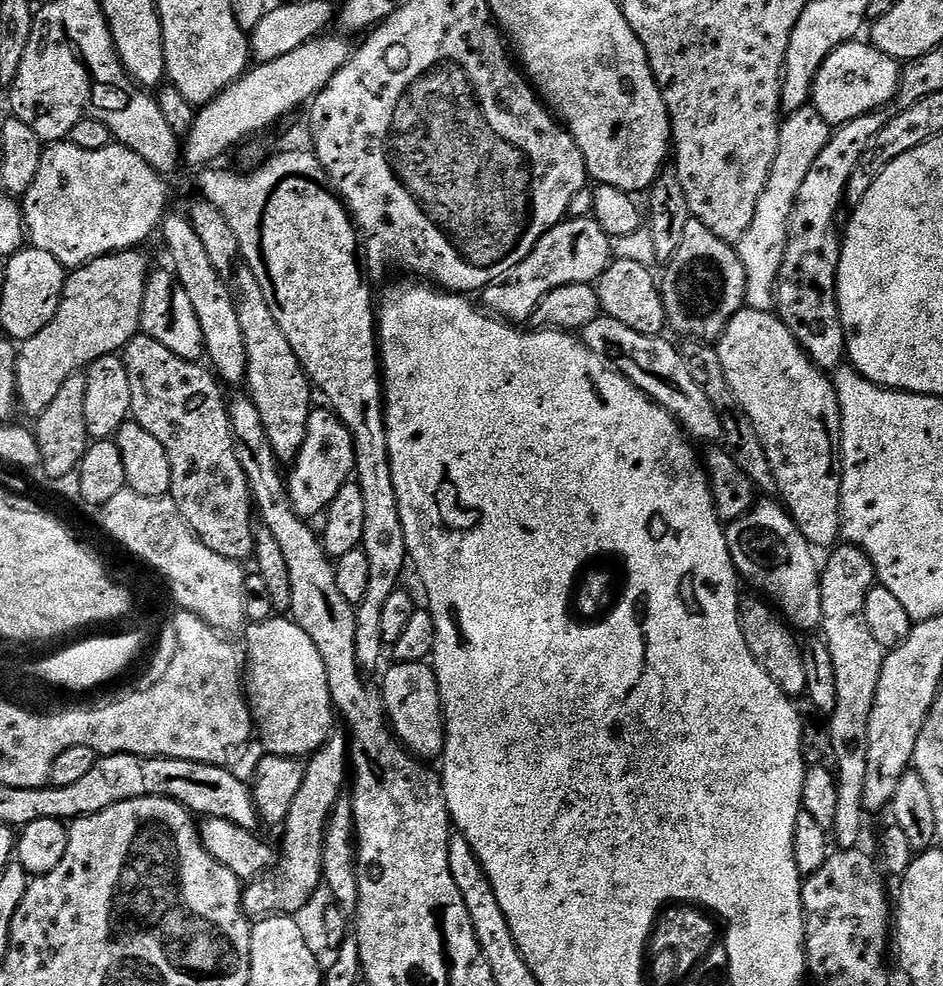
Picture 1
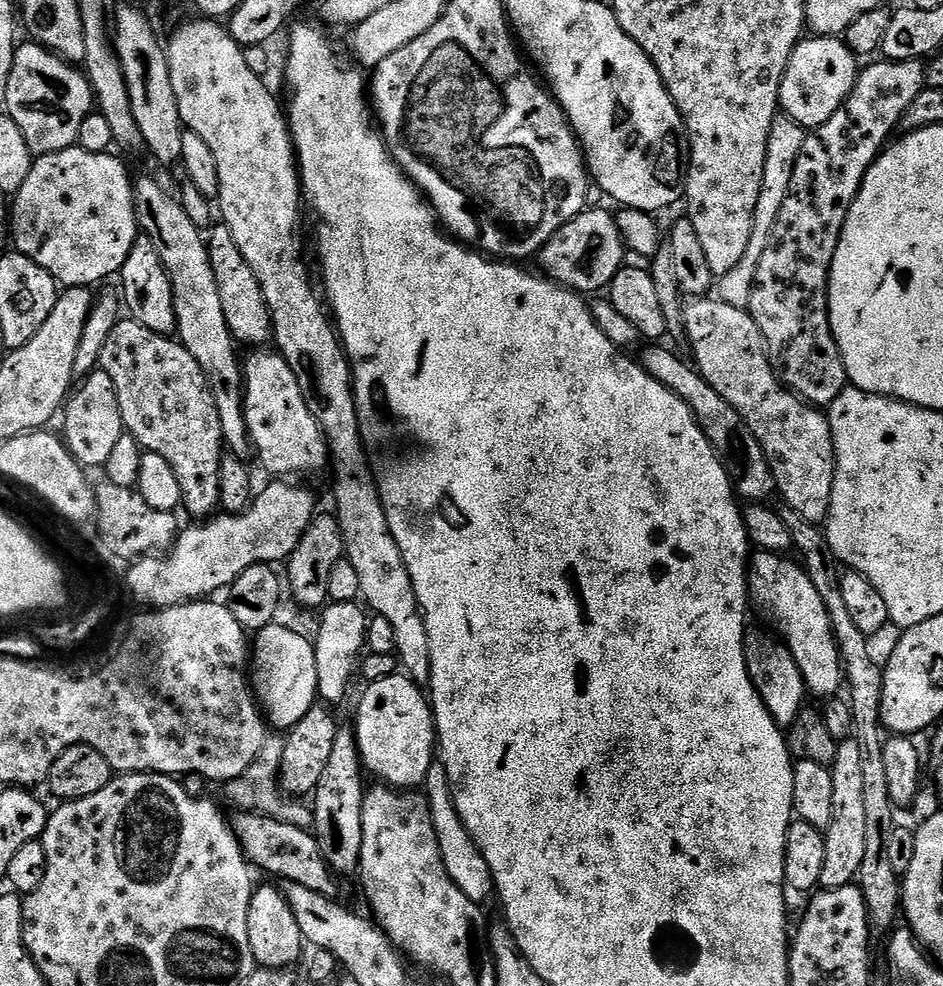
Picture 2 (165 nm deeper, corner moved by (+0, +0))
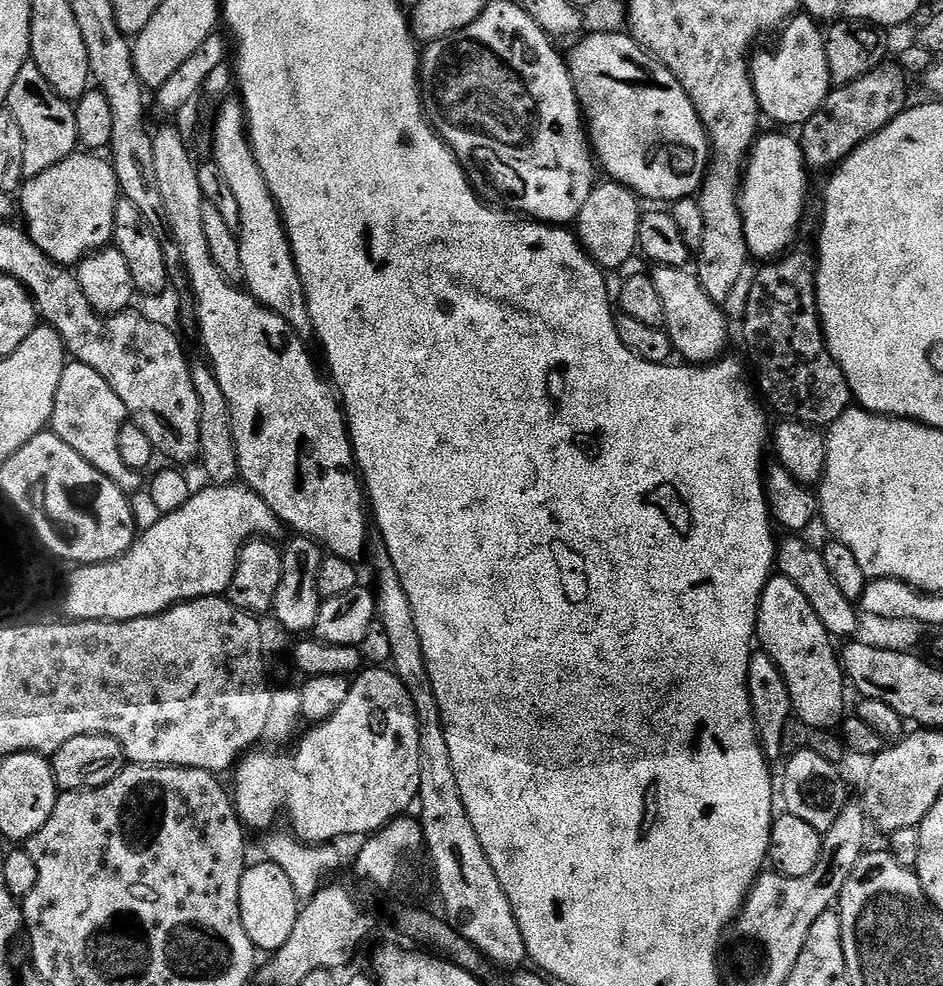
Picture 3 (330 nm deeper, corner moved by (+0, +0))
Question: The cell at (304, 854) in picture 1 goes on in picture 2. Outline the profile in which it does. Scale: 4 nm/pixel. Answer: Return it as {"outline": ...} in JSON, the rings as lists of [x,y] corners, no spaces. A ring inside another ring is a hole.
{"outline":[[[355,601],[329,603],[321,613],[318,632],[314,635],[315,665],[318,671],[317,695],[330,706],[337,706],[346,696],[354,668],[358,666],[367,643],[368,616],[365,609]]]}

